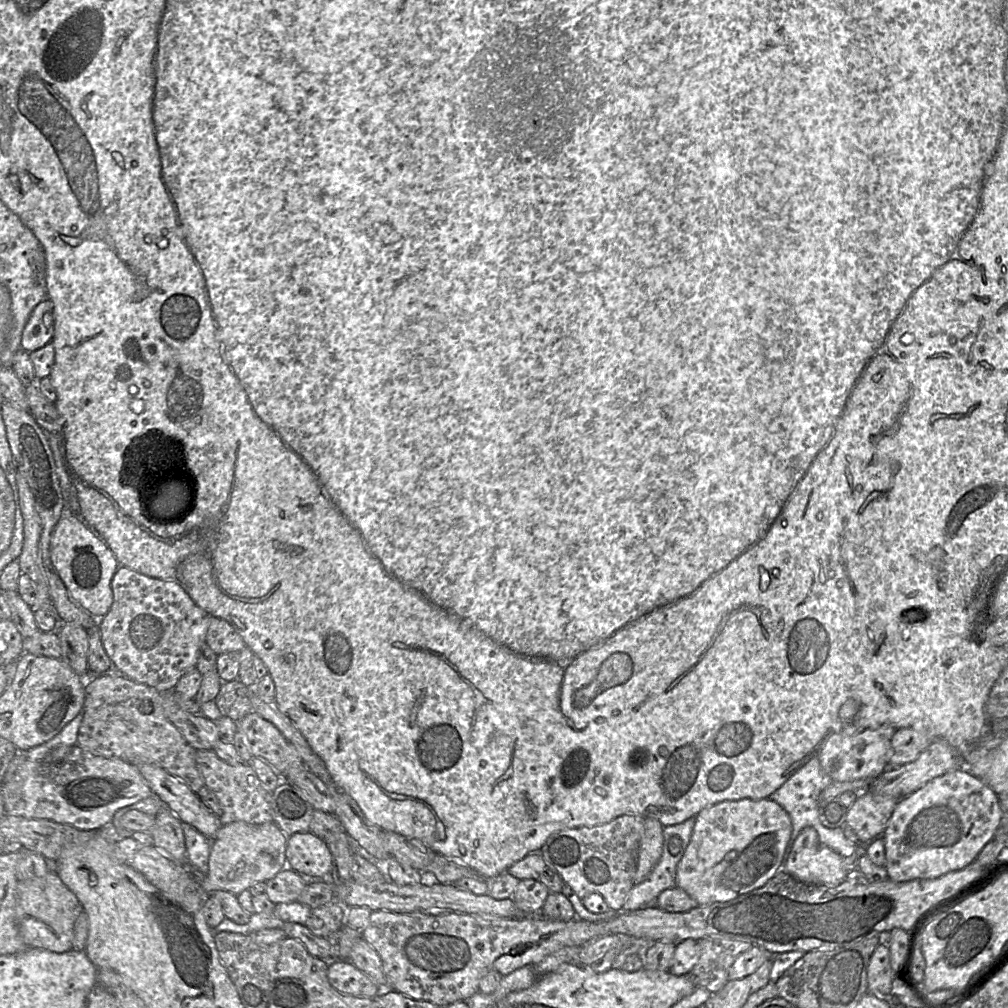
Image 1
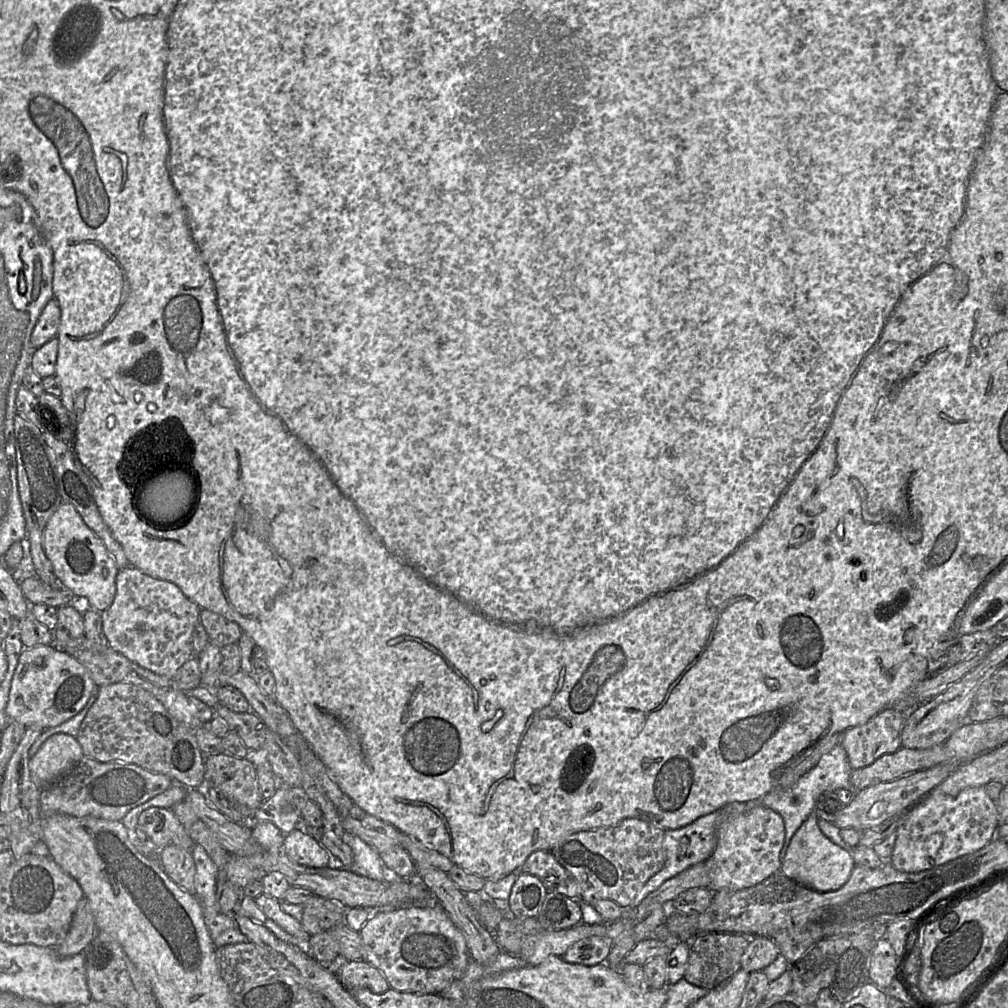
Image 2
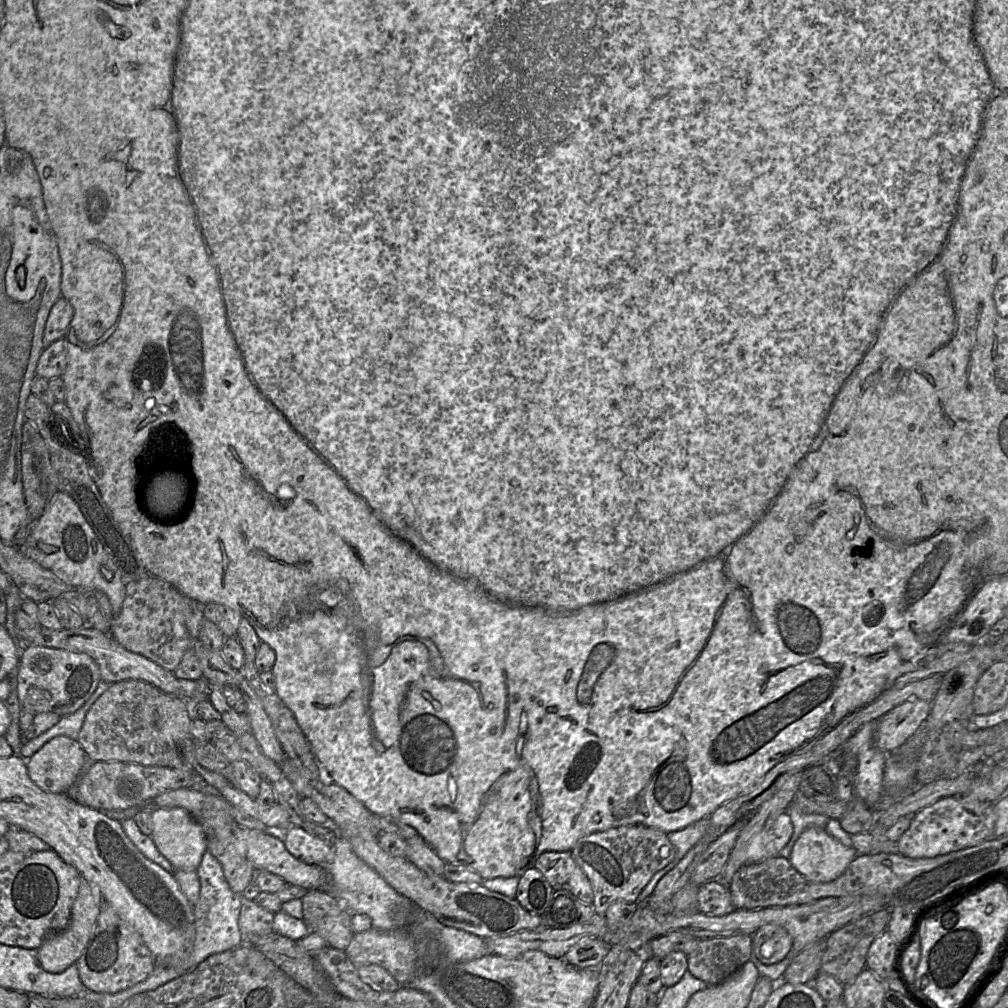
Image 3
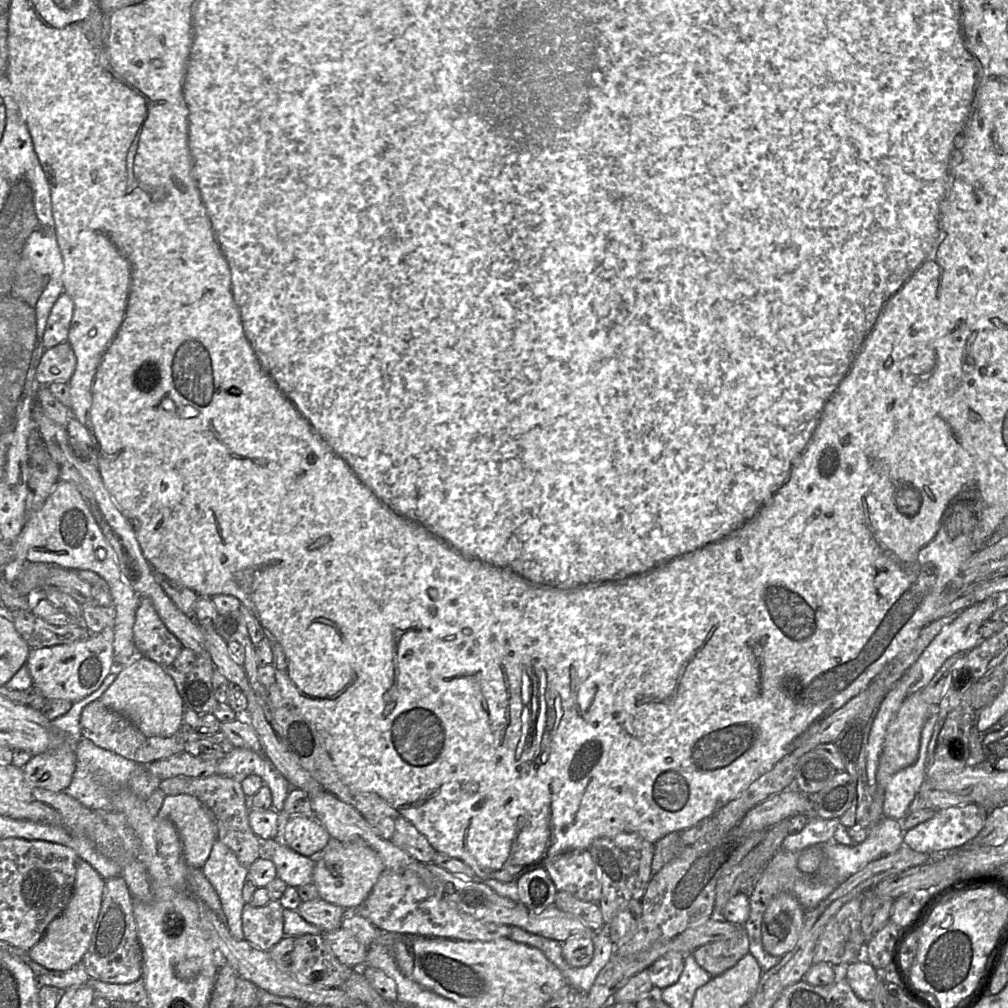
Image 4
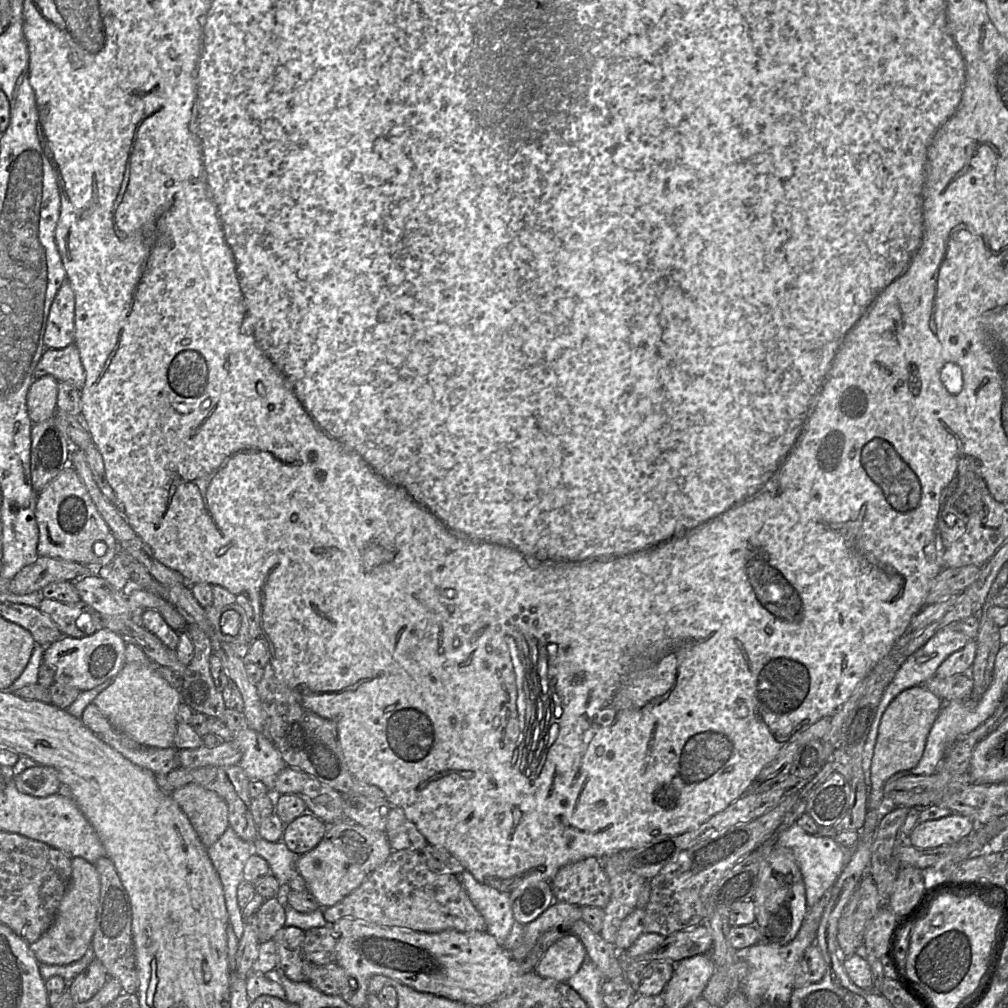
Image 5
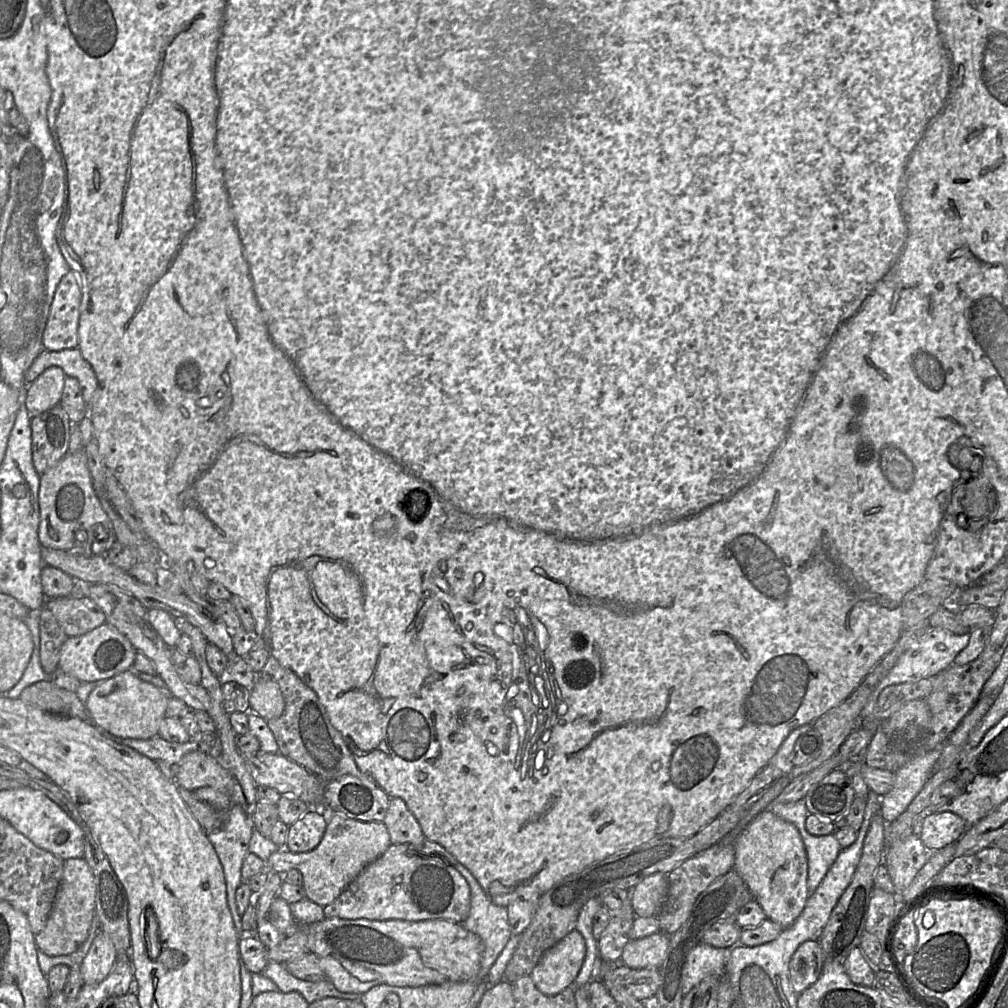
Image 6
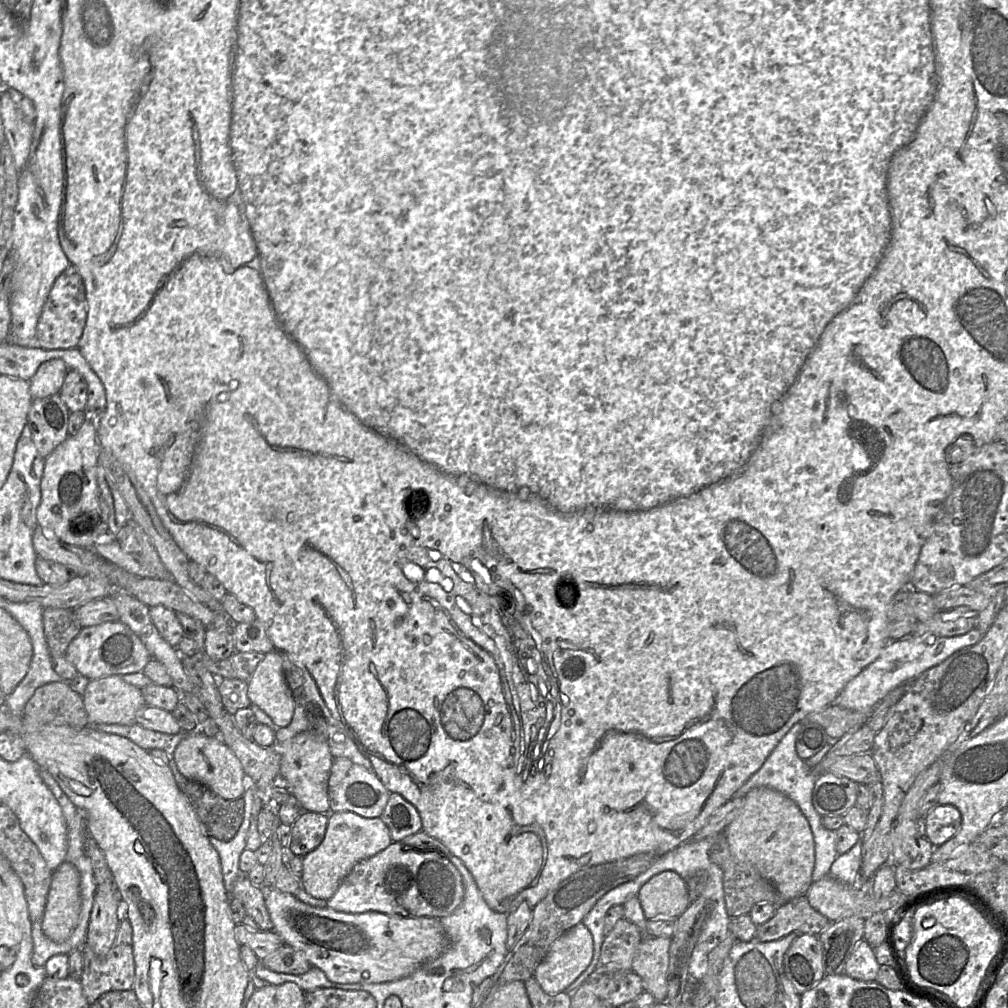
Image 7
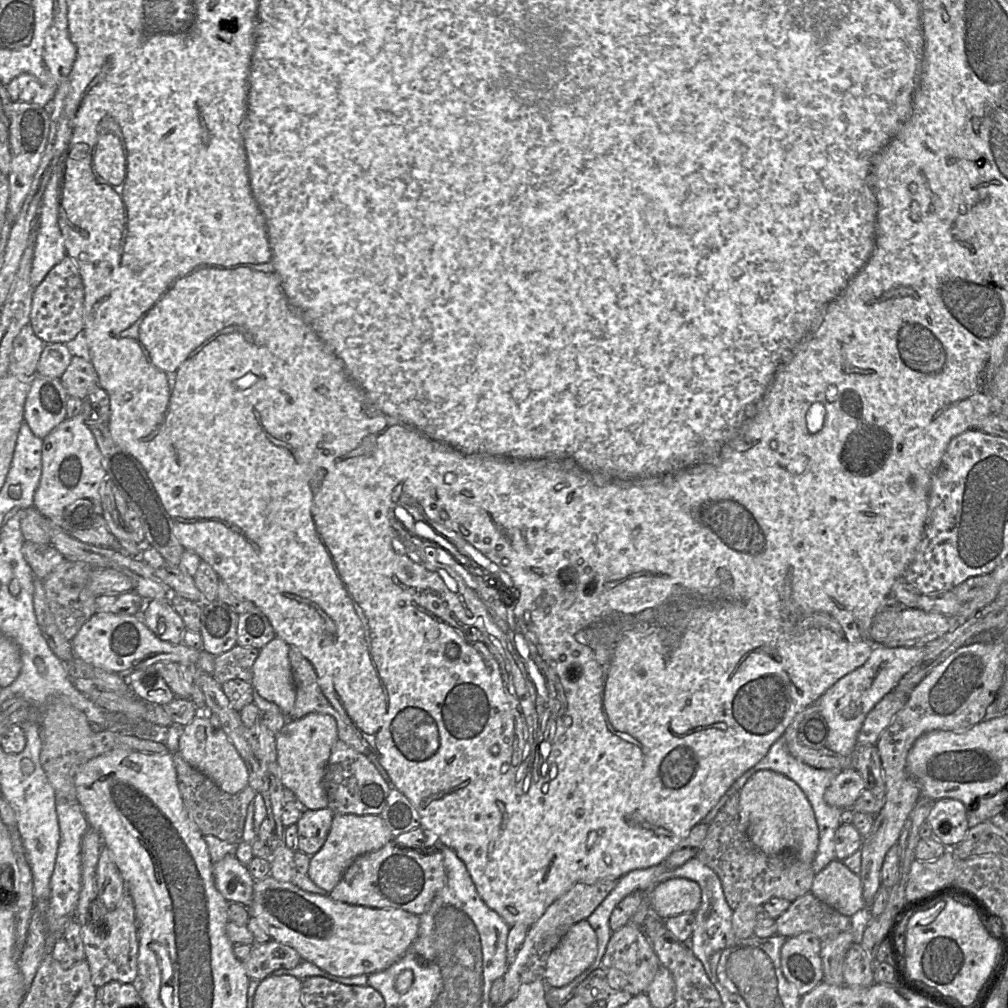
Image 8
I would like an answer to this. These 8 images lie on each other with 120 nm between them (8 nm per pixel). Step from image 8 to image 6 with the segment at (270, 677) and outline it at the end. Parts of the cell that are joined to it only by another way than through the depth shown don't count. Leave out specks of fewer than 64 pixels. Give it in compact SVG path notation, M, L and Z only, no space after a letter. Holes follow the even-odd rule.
M258 673L257 679L255 680L253 687L249 692L249 707L254 711L254 713L257 713L260 717L262 717L266 721L272 718L280 717L285 709L285 700L278 684L268 679L259 678L259 673Z

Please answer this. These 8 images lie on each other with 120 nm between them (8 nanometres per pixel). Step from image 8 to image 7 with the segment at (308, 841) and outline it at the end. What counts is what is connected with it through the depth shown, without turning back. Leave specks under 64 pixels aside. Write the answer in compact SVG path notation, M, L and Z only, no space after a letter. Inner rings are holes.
M303 811L292 824L289 848L297 856L305 856L317 848L324 839L328 814Z

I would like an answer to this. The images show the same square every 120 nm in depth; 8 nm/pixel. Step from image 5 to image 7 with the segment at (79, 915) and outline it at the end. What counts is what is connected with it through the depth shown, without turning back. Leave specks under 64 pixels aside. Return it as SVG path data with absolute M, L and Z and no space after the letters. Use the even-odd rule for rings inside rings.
M63 861L53 872L42 930L47 938L63 943L78 925L81 909L80 874L68 861Z

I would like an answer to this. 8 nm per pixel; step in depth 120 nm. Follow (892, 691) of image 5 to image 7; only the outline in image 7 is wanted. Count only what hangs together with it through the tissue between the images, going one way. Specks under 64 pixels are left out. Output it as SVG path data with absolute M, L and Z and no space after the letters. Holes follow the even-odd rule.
M973 628L965 634L951 637L923 634L889 641L879 657L846 684L833 704L857 712L871 712L891 690L911 682L924 671L942 663L956 651L976 644L982 637L983 634L977 628Z

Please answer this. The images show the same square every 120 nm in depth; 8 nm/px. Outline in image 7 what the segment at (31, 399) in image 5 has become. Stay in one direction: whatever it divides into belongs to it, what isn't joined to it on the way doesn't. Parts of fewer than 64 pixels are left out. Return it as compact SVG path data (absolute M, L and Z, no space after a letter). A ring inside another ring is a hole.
M59 358L43 362L29 380L32 398L44 398L58 394L68 372L66 363Z

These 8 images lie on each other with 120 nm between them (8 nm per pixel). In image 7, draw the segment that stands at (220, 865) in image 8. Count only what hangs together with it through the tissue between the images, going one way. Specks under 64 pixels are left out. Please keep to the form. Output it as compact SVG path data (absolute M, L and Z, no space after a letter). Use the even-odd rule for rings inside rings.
M241 874L235 882L230 895L243 903L247 915L250 915L262 931L272 931L270 919L264 897L264 890L254 886L246 874Z

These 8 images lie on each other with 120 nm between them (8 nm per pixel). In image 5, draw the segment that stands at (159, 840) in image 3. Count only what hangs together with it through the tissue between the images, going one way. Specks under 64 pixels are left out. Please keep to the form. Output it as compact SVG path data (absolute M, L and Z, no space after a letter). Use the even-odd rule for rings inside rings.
M190 783L173 790L171 796L186 814L206 848L214 844L229 826L227 804L216 792L208 790L198 784Z

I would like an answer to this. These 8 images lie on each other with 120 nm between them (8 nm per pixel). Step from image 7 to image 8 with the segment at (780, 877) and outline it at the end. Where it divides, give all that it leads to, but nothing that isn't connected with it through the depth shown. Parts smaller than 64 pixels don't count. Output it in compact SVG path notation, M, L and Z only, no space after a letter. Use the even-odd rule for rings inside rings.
M764 769L753 774L738 793L740 820L745 825L749 839L757 848L769 855L790 851L800 861L812 864L819 843L818 825L809 800L793 780L780 773Z

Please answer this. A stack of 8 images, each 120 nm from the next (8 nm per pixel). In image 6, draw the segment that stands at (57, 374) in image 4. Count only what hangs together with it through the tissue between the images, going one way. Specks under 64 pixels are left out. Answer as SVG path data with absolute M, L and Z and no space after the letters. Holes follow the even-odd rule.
M78 347L63 349L60 351L49 351L49 350L43 349L24 374L24 378L27 383L27 386L28 384L32 383L32 381L35 380L45 369L47 369L50 366L58 366L61 369L63 369L66 376L74 377L78 380L82 389L82 395L83 395L84 401L87 404L87 416L88 416L89 406L91 405L93 398L96 395L98 390L98 380L94 372L94 369L92 368L90 363L82 356L80 349Z

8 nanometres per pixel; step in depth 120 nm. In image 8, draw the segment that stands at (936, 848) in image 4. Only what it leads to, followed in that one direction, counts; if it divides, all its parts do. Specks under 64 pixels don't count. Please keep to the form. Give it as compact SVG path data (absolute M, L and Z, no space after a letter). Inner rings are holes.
M953 798L936 800L926 821L933 830L934 838L947 848L958 845L970 828L965 805Z

